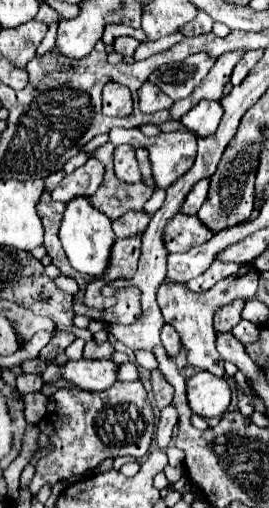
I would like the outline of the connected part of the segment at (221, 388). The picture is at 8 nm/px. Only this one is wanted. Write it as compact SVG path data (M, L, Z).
M196 372L186 380L186 396L194 414L216 418L228 410L232 390L226 378L216 378L208 372Z

